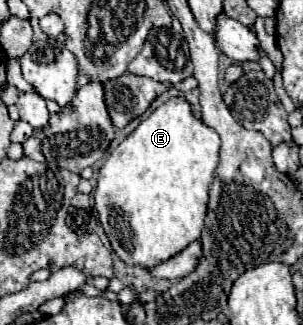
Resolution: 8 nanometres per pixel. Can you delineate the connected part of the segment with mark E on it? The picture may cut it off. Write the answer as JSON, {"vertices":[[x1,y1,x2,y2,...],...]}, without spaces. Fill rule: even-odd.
{"vertices":[[175,97,155,109,149,119,141,121,141,125,109,155,99,169,95,209,113,251,123,263,151,269,175,257,189,243,199,239,203,231,203,219,207,215,209,185,213,183,215,169,219,165,219,145,219,135,193,115,191,105,185,99]]}

